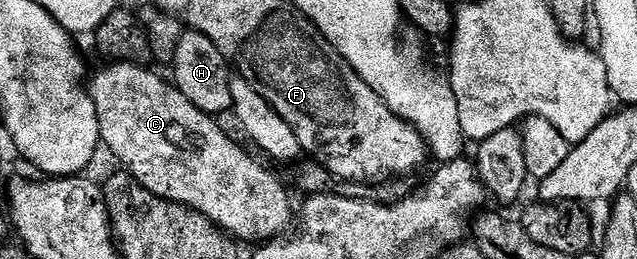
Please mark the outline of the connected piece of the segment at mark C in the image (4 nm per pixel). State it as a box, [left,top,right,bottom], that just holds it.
[89,63,293,241]

